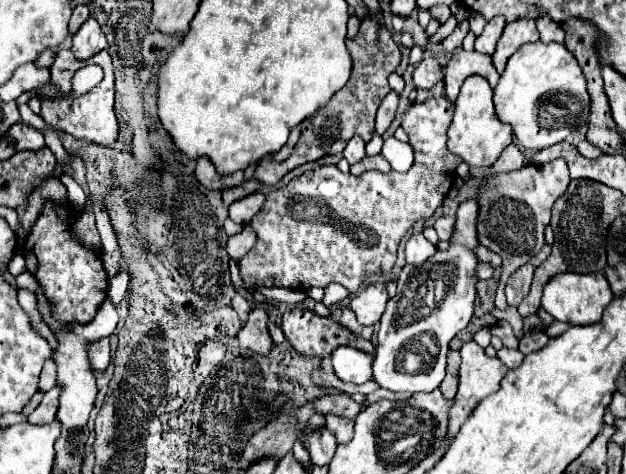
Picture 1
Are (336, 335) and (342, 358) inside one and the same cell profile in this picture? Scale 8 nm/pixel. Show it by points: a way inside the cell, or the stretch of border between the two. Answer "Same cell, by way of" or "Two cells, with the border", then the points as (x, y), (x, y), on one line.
Two cells, with the border (331, 357), (332, 352), (335, 352), (336, 348), (338, 348), (338, 346), (341, 345), (351, 346), (352, 348), (357, 348), (361, 351), (373, 355)

